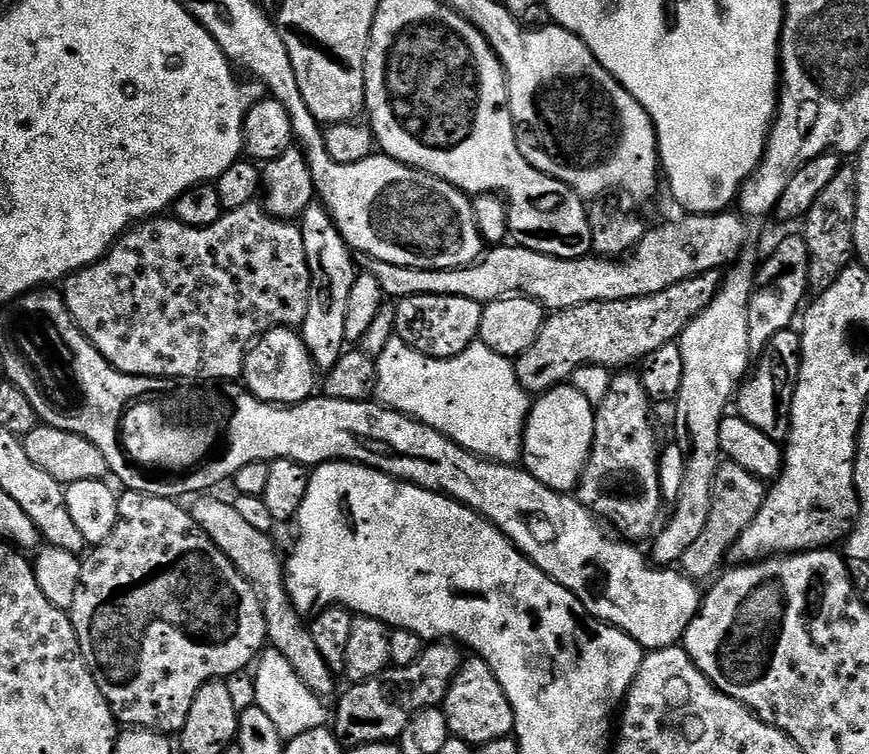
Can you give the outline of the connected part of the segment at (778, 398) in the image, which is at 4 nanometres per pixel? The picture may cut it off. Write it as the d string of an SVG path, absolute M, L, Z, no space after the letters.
M799 331L780 332L759 353L757 360L760 361L757 364L755 361L750 375L739 385L734 397L735 411L743 420L750 422L754 430L762 430L762 434L774 441L787 441L792 417L792 395L796 389L796 376L800 372Z

